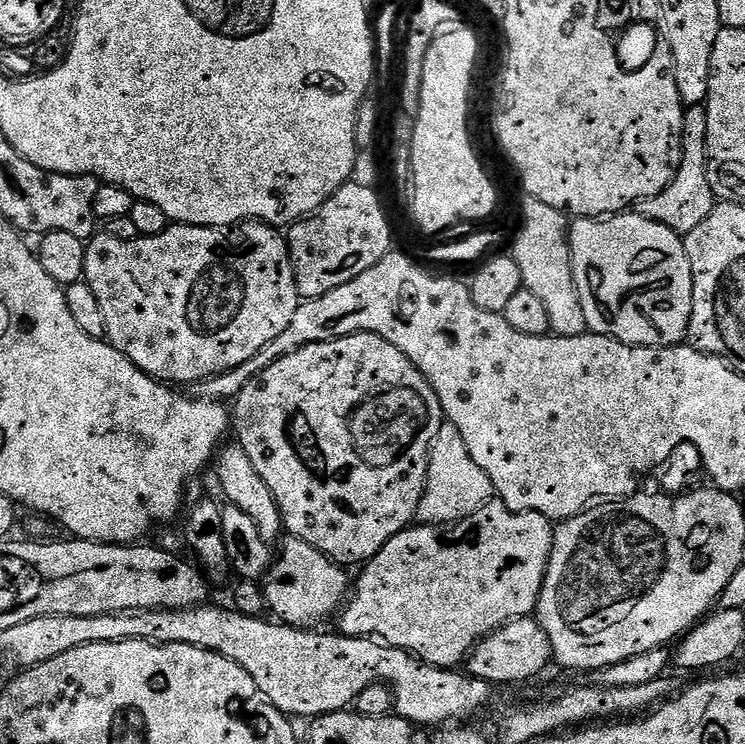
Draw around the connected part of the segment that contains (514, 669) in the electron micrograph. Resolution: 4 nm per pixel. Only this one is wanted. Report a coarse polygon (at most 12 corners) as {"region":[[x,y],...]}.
{"region":[[523,616],[479,640],[474,679],[524,684],[552,663],[539,620]]}

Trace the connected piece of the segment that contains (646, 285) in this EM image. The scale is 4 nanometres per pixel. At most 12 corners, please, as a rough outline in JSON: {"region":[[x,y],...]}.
{"region":[[635,214],[568,241],[589,333],[688,340],[681,233]]}

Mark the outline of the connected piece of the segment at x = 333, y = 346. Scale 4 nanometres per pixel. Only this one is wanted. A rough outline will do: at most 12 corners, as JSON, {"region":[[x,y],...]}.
{"region":[[355,332],[234,397],[284,532],[363,565],[416,520],[446,423]]}

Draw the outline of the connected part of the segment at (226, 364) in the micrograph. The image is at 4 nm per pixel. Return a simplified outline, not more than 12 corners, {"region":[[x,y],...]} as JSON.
{"region":[[173,223],[87,241],[134,366],[195,386],[302,302],[285,233]]}

